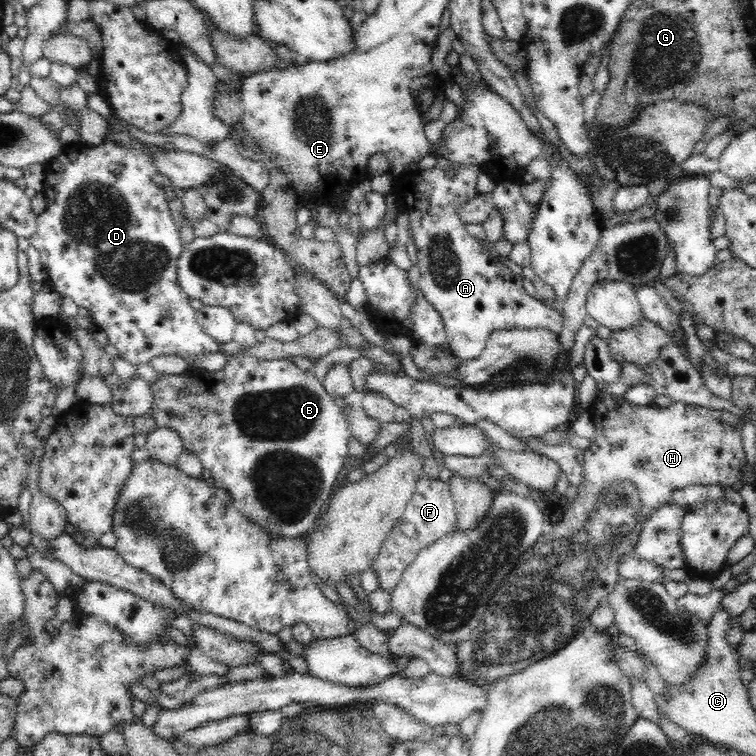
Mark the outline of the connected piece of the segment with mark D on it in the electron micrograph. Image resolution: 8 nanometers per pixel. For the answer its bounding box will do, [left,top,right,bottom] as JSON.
[29,140,222,365]

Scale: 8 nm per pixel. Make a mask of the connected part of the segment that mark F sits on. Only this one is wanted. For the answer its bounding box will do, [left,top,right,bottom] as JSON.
[371,476,456,593]

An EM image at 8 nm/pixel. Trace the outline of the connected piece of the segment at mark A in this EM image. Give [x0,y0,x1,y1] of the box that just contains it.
[391,155,564,361]

